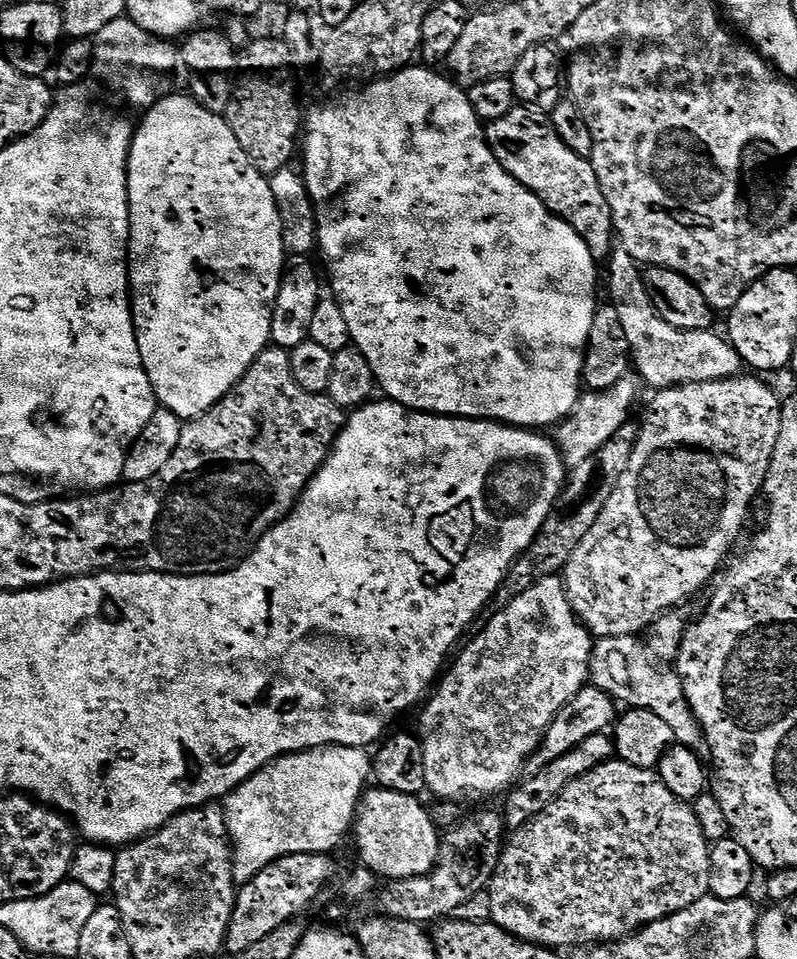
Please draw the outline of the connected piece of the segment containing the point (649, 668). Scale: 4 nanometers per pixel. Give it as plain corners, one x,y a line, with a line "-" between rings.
637,635
597,639
593,643
589,668
591,687
607,694
621,705
624,703
625,707
650,710
670,727
681,747
697,747
696,744
701,743
702,733
685,696
683,684
652,662
653,657
647,645
643,645
640,640

